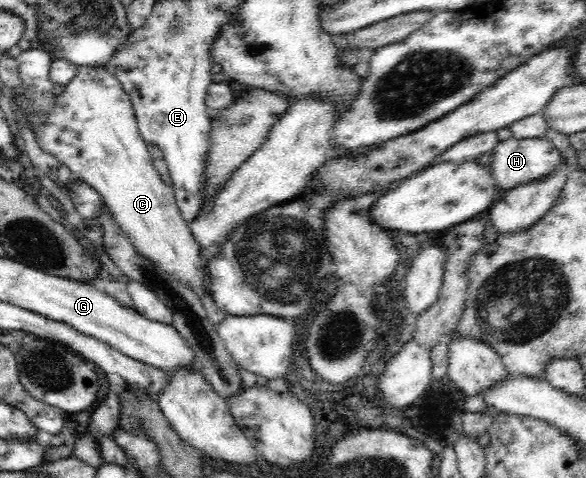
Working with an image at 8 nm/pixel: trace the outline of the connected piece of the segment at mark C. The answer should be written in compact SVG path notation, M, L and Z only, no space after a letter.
M101 65L78 66L78 72L65 90L57 95L57 107L46 117L45 123L33 130L33 137L43 152L67 165L73 176L78 176L101 194L115 224L121 228L123 236L131 242L137 254L165 272L165 275L193 290L199 300L204 293L209 294L206 267L208 260L202 257L189 228L190 224L181 215L173 189L165 184L155 169L146 148L147 143L137 131L137 120L129 96L123 92L119 80L112 73Z

